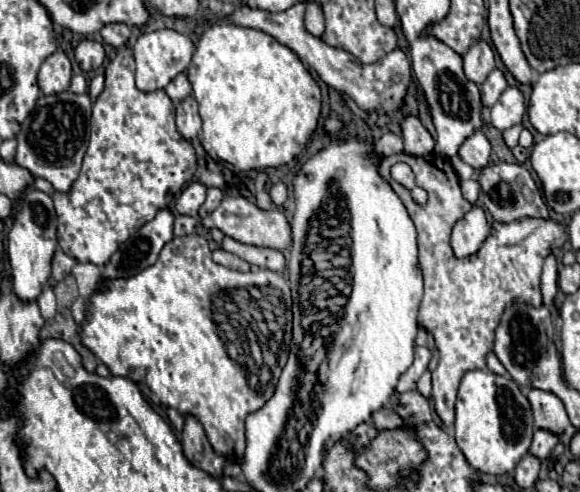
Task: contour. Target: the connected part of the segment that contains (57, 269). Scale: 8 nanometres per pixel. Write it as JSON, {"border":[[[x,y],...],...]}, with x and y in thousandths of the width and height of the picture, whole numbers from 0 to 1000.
{"border":[[[95,510],[91,530],[88,530],[88,563],[91,563],[95,571],[109,571],[109,567],[122,555],[122,547],[126,547],[129,535],[133,535],[133,530],[129,530],[126,522],[112,518],[109,510]]]}

